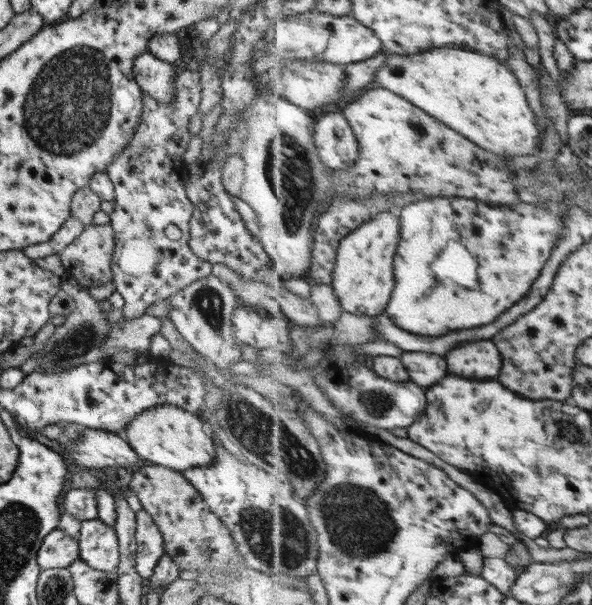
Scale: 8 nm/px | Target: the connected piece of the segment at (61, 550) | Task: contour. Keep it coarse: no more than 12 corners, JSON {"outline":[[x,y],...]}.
{"outline":[[56,527],[43,537],[35,561],[41,570],[67,569],[78,540]]}

